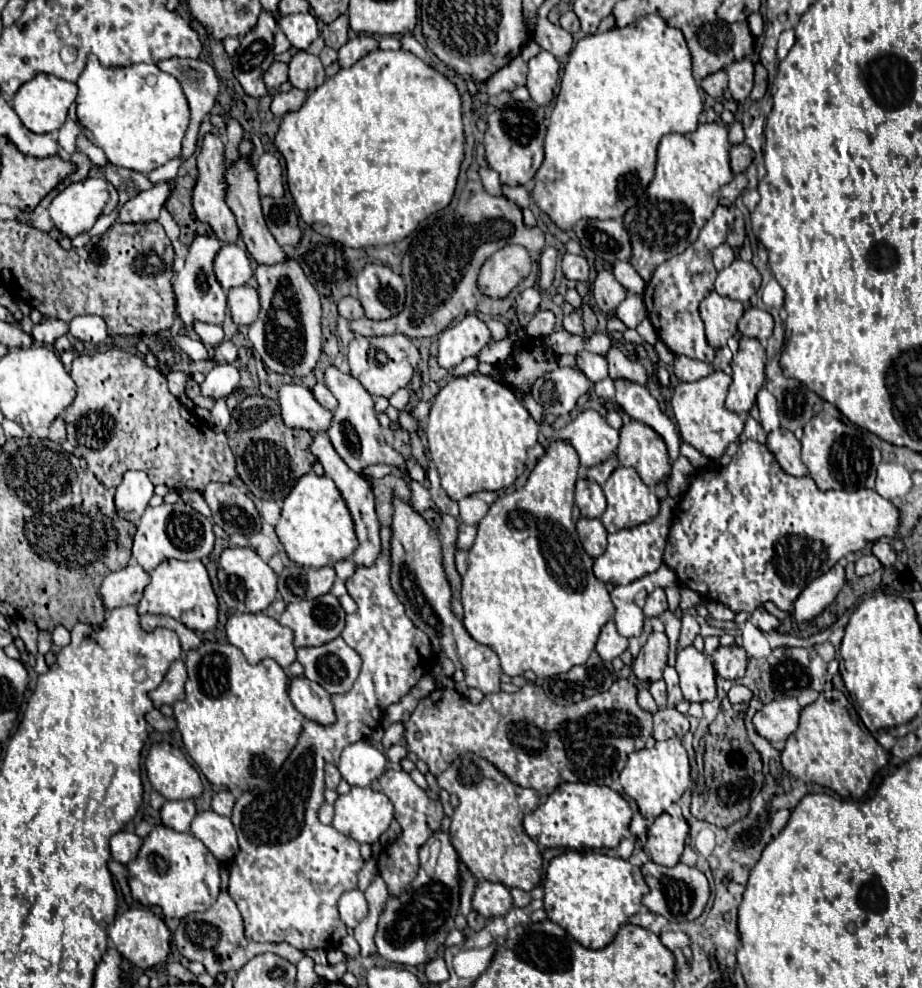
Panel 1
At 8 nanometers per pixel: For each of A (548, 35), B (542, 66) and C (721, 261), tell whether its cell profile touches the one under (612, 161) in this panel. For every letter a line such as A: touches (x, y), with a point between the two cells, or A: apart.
A: touches (571, 49)
B: touches (559, 74)
C: apart

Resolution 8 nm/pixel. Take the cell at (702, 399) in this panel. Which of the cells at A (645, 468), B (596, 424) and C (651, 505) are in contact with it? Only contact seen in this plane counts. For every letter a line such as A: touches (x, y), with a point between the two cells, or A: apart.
A: apart
B: apart
C: apart

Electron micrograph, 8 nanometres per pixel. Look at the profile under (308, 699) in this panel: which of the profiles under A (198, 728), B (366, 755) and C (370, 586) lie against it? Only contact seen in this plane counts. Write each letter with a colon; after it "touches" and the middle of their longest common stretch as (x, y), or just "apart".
A: touches (291, 700)
B: apart
C: touches (333, 713)

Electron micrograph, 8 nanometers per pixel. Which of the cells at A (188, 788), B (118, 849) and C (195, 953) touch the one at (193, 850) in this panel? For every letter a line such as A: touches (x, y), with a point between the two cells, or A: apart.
A: apart
B: touches (137, 853)
C: touches (202, 911)

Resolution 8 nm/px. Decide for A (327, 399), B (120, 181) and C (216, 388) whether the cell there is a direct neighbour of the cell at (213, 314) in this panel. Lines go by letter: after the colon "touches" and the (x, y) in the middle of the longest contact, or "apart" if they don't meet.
A: apart
B: apart
C: apart

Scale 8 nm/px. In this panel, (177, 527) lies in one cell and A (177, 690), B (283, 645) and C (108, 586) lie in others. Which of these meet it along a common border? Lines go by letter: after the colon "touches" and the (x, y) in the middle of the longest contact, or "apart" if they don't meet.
A: apart
B: apart
C: touches (140, 565)

